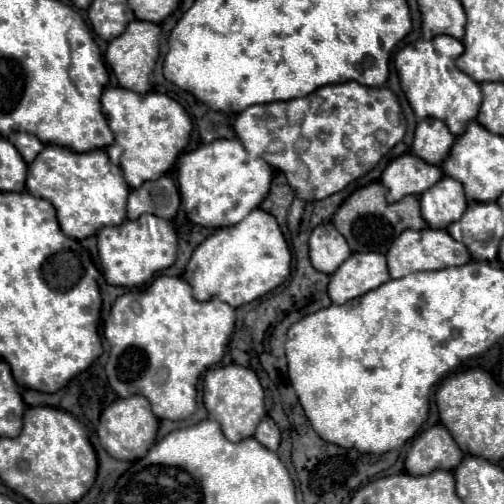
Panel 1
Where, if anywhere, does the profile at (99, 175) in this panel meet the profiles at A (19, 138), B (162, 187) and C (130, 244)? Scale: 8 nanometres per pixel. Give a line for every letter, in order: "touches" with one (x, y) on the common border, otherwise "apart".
A: touches (37, 154)
B: touches (126, 203)
C: touches (111, 225)

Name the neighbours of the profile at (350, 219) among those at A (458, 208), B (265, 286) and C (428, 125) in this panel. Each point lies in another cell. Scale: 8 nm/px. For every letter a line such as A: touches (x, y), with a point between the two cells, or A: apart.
A: touches (420, 212)
B: apart
C: apart

